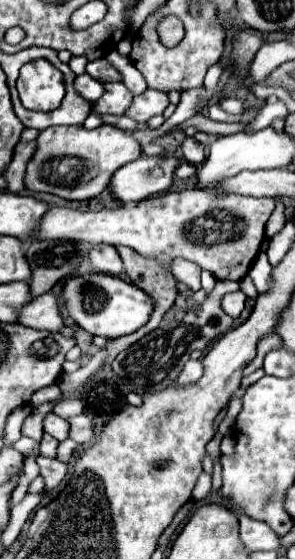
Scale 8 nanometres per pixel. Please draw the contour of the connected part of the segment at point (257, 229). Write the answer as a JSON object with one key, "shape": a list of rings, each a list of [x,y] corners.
{"shape":[[[205,190],[165,192],[151,200],[143,200],[133,208],[81,212],[73,208],[53,206],[39,222],[33,240],[75,240],[89,244],[113,244],[135,248],[141,256],[157,258],[165,268],[173,258],[185,258],[215,274],[217,280],[241,280],[263,242],[265,222],[275,210],[273,198],[225,196],[215,198]]]}

